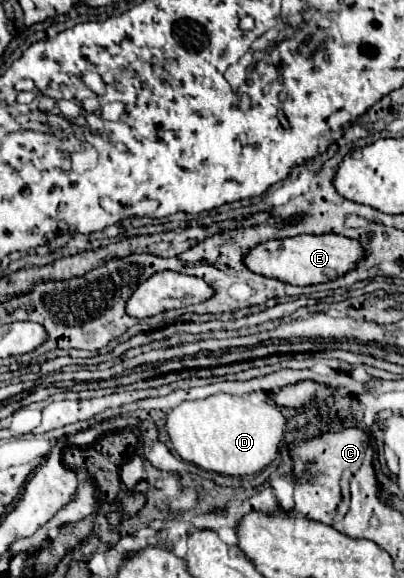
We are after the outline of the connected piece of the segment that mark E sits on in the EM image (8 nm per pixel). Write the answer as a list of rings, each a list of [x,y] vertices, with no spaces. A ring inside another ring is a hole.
[[[305,234],[305,236],[261,242],[245,254],[243,262],[251,272],[289,282],[293,286],[307,286],[343,276],[345,272],[355,268],[355,264],[363,258],[363,254],[365,250],[361,250],[361,244],[353,242],[351,238],[339,234],[321,234],[321,236]]]

